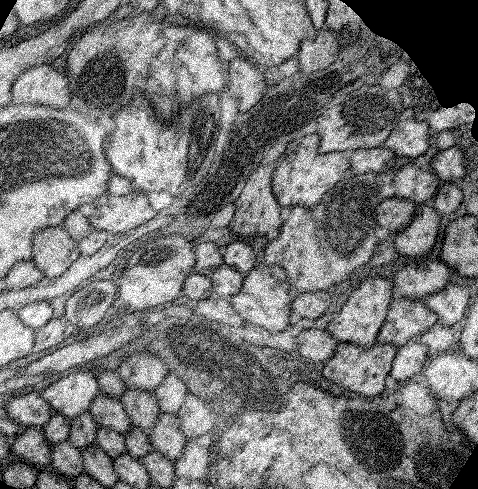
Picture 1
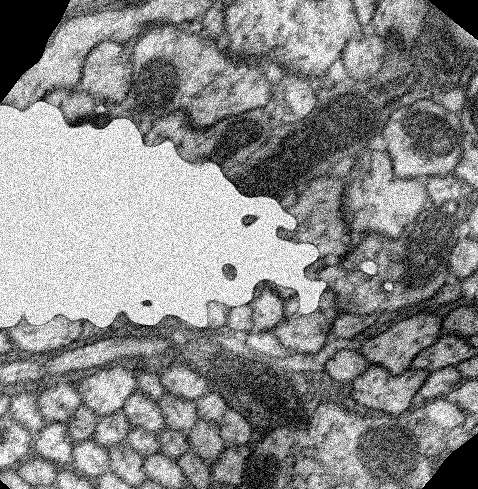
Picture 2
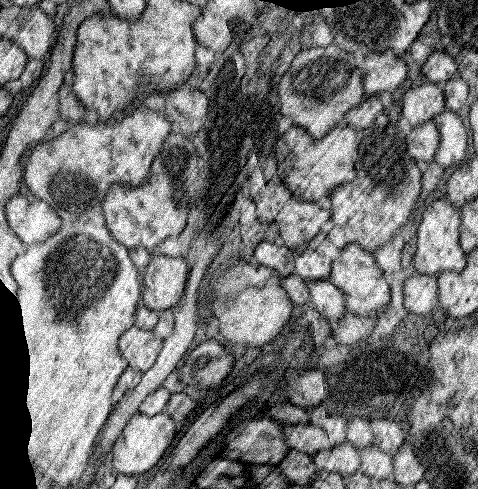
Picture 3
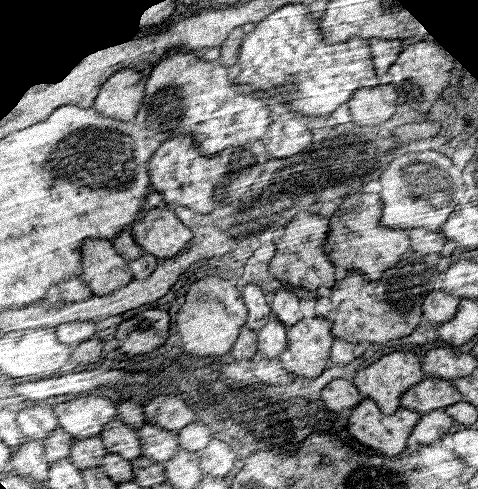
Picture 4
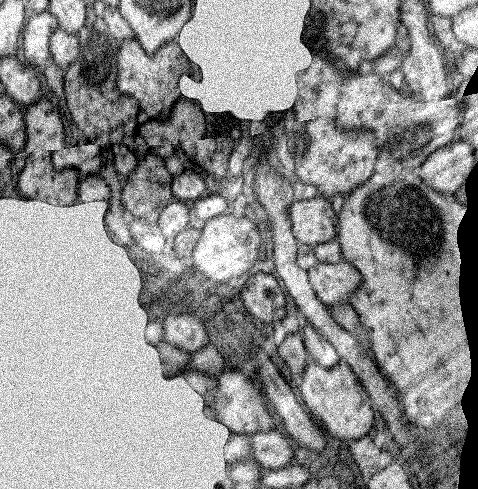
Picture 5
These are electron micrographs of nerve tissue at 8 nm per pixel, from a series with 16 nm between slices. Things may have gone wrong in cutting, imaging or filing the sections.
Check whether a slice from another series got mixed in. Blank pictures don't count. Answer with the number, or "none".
none

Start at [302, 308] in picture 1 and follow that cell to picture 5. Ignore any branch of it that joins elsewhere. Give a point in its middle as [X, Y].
[125, 161]

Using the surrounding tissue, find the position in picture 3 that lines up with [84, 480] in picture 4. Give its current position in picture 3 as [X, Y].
[316, 488]

